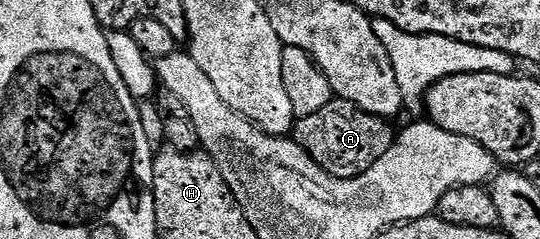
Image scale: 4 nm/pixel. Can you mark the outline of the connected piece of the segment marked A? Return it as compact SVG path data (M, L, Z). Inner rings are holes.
M335 99L315 111L315 115L296 118L291 137L323 171L333 177L351 178L363 175L380 157L387 155L395 140L389 125L386 118L364 113L355 103Z

